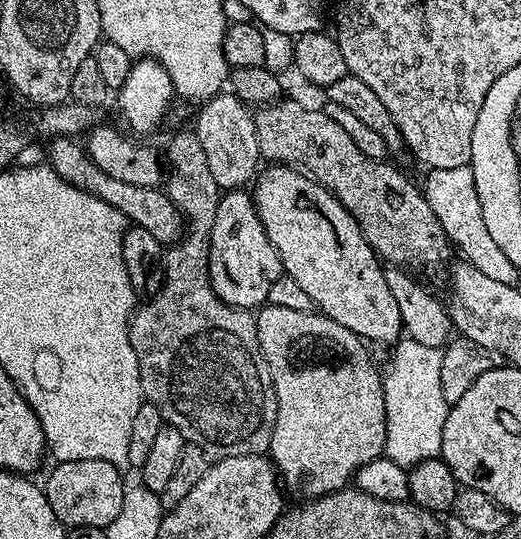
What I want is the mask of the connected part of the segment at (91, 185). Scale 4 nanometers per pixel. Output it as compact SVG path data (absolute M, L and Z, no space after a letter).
M55 137L49 142L49 145L48 164L56 171L56 175L60 175L60 179L78 186L79 189L85 189L93 197L98 197L104 203L116 207L116 211L120 211L131 226L149 231L152 235L156 235L156 239L160 242L174 243L183 236L182 213L161 188L132 187L132 183L120 183L120 179L112 179L112 175L104 175L104 171L100 171L100 167L92 163L85 148L75 138Z

